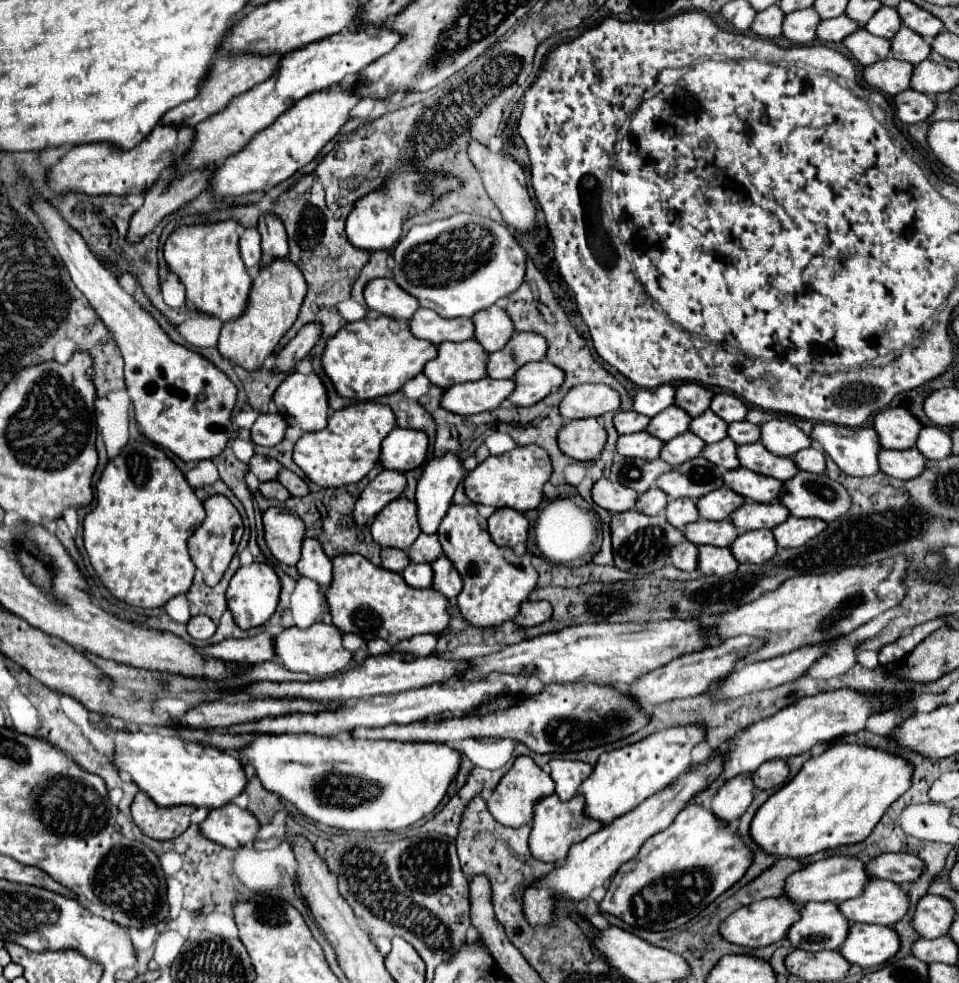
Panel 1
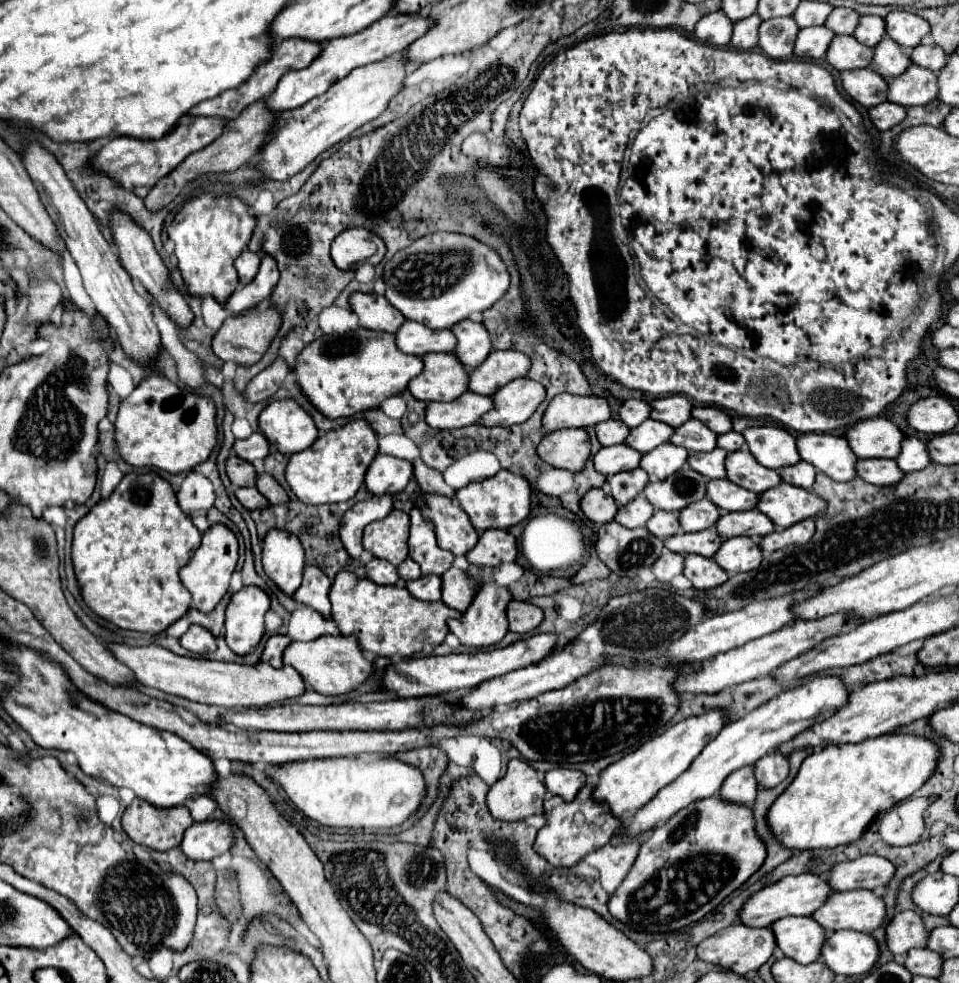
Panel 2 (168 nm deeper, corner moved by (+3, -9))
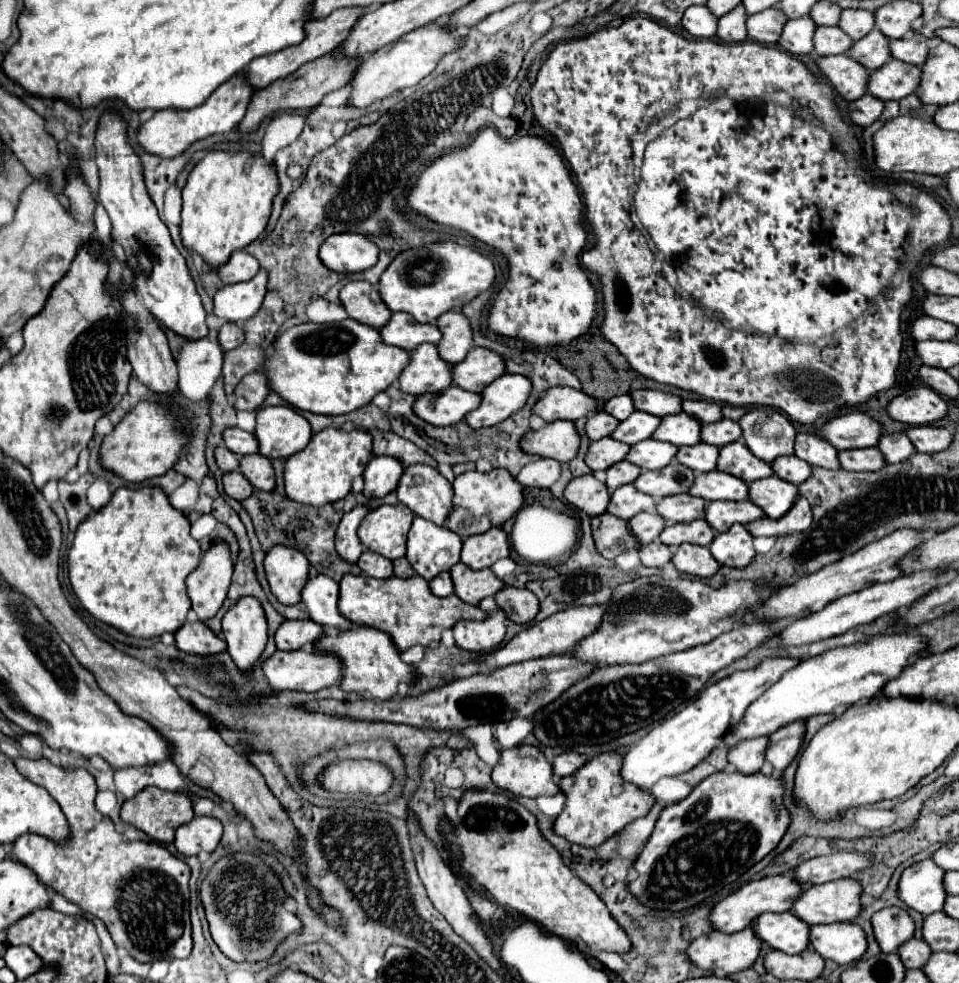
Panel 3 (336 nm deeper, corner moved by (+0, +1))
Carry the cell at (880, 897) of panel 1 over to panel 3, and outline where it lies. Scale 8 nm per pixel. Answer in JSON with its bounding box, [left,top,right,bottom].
[792,879,864,925]

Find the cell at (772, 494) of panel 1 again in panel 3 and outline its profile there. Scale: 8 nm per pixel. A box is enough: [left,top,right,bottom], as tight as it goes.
[690,471,748,501]

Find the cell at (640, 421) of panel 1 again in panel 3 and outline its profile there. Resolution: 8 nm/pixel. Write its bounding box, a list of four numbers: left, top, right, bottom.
[586,411,618,441]

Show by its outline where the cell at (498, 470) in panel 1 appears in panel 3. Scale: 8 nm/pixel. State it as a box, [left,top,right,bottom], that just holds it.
[448,469,524,535]

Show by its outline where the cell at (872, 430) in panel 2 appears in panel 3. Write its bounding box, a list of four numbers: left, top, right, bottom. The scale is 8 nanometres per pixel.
[816,411,882,451]

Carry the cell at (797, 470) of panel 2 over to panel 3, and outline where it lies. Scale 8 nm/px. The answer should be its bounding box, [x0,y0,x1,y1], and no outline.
[772,455,812,485]

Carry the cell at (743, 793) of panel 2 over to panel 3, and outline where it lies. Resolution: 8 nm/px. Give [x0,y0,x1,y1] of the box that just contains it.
[728,739,766,775]

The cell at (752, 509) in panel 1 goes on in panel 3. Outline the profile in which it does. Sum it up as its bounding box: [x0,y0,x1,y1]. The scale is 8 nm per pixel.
[704,501,766,533]

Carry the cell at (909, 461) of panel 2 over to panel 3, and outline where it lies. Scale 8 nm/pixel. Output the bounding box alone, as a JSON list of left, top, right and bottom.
[878,433,916,463]

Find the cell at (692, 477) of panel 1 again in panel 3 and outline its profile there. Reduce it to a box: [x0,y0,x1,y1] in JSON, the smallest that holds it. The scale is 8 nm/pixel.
[634,459,696,497]

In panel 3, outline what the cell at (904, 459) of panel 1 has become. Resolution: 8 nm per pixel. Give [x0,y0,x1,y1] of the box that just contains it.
[840,447,886,471]

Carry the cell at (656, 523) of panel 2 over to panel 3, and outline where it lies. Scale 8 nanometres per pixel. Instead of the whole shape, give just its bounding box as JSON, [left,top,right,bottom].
[628,513,666,545]

